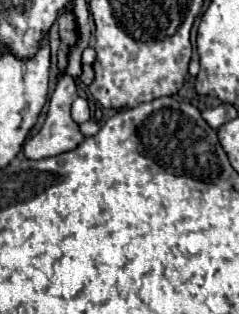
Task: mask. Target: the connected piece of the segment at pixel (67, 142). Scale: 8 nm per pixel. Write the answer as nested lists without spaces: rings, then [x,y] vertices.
[[[64,75],[58,85],[56,85],[56,91],[54,95],[50,97],[50,107],[48,107],[48,115],[46,115],[46,121],[42,125],[42,129],[24,143],[24,155],[28,159],[44,159],[44,157],[54,157],[54,155],[60,155],[60,153],[66,153],[66,151],[72,151],[76,149],[86,137],[84,133],[80,131],[80,125],[72,119],[70,115],[70,109],[72,109],[72,103],[74,99],[78,97],[76,93],[76,85],[74,85],[74,77],[72,75]]]

